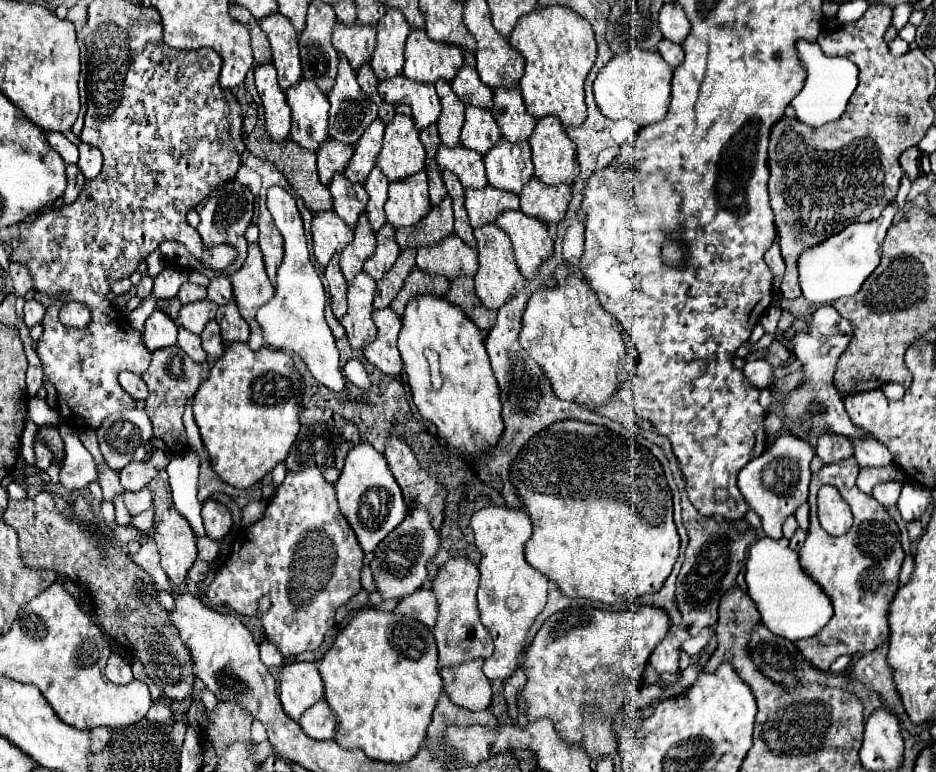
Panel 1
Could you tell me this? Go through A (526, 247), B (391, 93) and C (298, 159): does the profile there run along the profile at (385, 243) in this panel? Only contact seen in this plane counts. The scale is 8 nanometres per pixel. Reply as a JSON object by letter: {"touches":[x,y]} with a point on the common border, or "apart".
{"A":"apart","B":"apart","C":"apart"}

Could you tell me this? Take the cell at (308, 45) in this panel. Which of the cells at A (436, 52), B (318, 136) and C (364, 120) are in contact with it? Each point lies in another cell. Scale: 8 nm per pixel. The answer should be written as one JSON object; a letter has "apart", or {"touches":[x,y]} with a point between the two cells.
{"A":"apart","B":{"touches":[315,84]},"C":{"touches":[336,76]}}

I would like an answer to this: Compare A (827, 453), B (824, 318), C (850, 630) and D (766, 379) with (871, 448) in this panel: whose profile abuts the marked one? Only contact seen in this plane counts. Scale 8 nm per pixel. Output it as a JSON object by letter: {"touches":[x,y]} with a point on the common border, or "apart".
{"A":{"touches":[853,447]},"B":{"touches":[861,439]},"C":{"touches":[857,462]},"D":"apart"}

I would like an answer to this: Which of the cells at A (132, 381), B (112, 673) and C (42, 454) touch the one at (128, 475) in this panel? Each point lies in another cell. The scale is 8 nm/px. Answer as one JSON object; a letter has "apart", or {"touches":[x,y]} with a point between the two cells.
{"A":"apart","B":"apart","C":"apart"}

